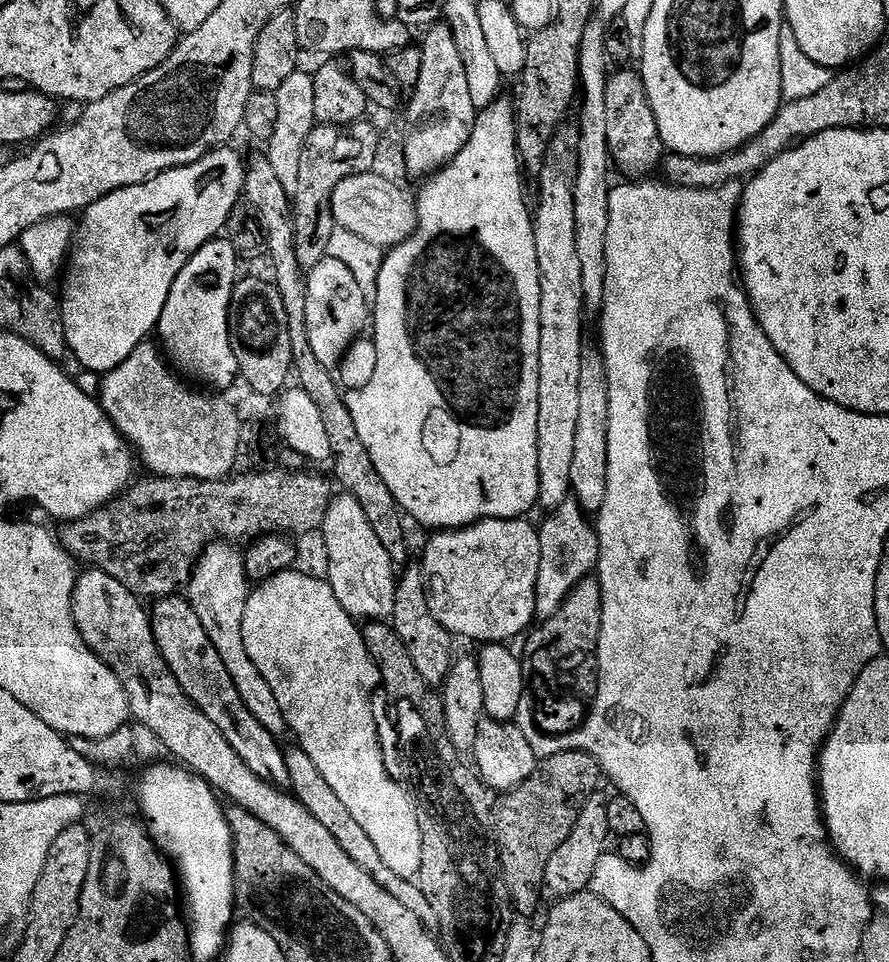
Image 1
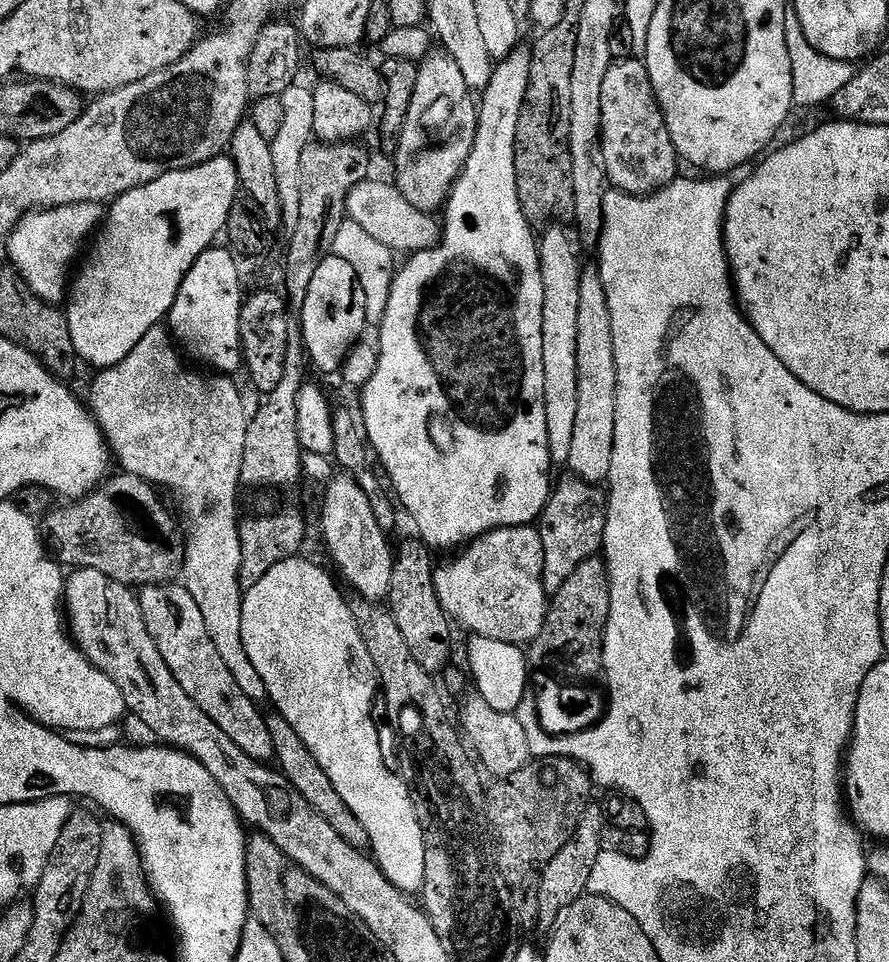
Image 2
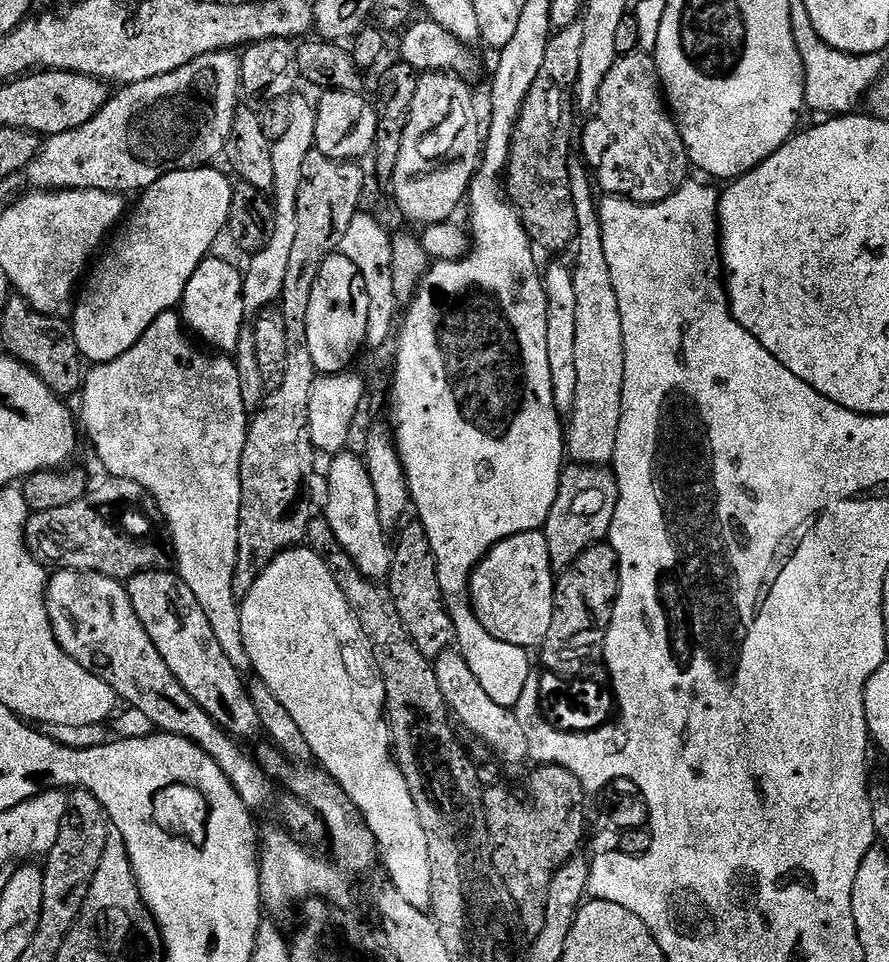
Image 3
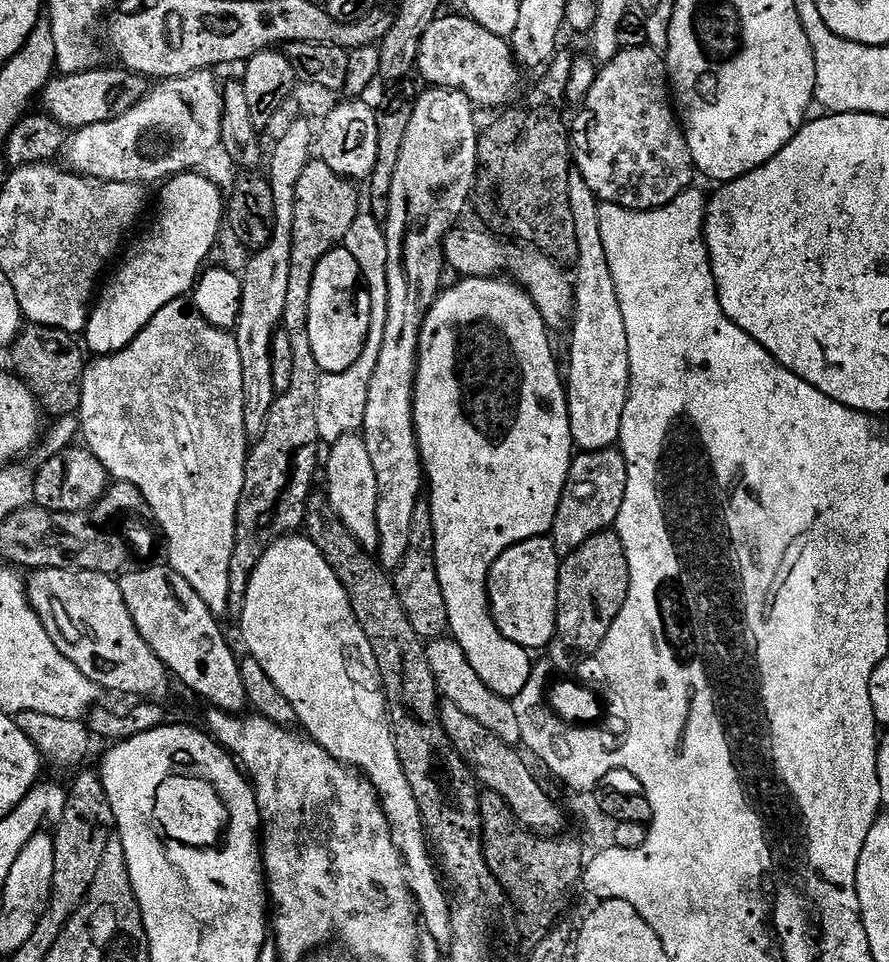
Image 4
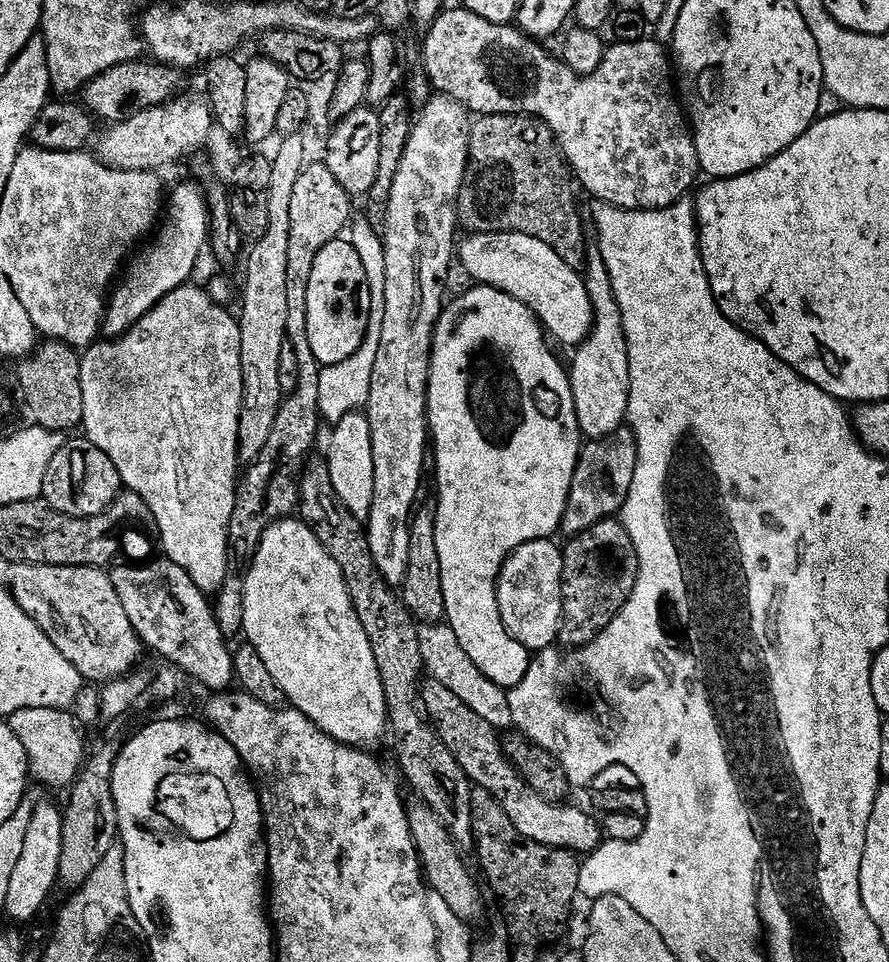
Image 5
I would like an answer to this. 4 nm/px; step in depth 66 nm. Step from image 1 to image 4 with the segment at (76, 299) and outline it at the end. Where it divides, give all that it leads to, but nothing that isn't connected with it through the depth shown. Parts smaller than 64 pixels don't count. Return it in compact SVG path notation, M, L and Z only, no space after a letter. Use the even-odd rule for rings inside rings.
M199 171L181 172L163 185L160 192L160 209L156 212L156 225L145 240L140 240L128 252L128 257L120 264L120 269L107 277L106 283L99 289L88 314L88 324L82 333L83 343L89 353L96 356L108 356L111 352L122 350L134 342L134 338L170 302L187 297L200 278L208 255L220 236L220 224L226 220L226 196L212 180L199 176Z

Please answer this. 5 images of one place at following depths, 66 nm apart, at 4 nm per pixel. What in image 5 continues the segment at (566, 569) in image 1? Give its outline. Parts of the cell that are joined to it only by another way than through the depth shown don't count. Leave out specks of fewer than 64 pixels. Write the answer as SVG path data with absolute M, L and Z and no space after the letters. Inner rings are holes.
M627 426L601 440L588 440L580 449L580 461L574 470L574 482L560 532L571 538L582 530L590 530L590 526L598 522L613 519L628 503L630 482L636 480L634 466L637 460L636 439Z

